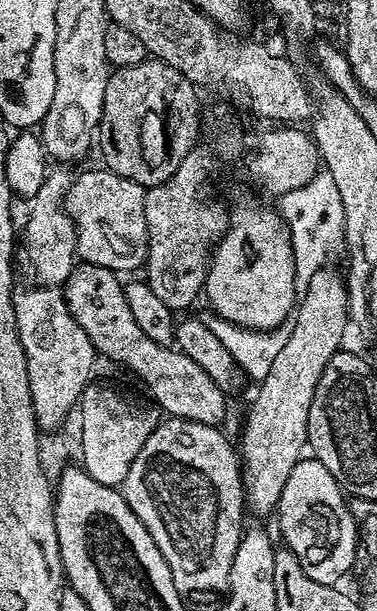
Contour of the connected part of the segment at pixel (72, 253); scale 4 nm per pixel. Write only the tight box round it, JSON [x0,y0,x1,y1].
[25,170,79,288]

